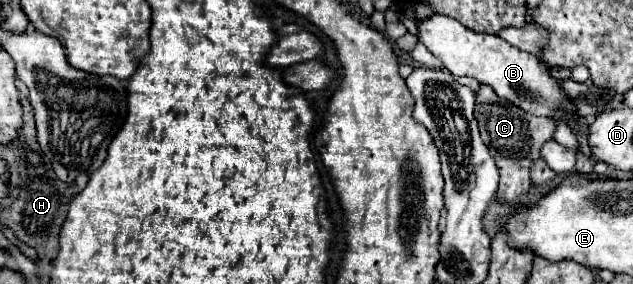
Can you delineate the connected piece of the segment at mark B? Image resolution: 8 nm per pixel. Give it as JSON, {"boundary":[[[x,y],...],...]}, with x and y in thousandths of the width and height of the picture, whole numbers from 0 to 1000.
{"boundary":[[[682,56],[673,77],[660,77],[664,141],[673,155],[673,169],[701,218],[705,246],[714,268],[746,268],[761,296],[774,296],[780,324],[799,352],[806,352],[812,373],[847,401],[847,408],[866,408],[878,430],[894,423],[900,458],[913,479],[916,528],[932,549],[929,521],[929,458],[913,451],[913,387],[904,366],[904,352],[885,317],[885,289],[872,275],[869,246],[856,225],[856,211],[837,183],[825,183],[803,148],[796,148],[790,127],[777,120],[752,120],[739,99],[733,99],[724,70],[708,56]]]}

